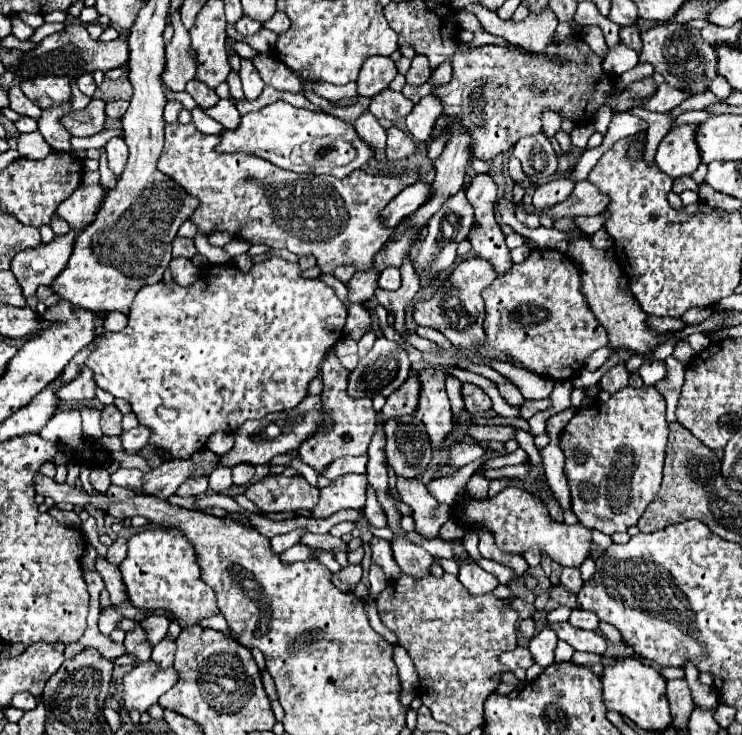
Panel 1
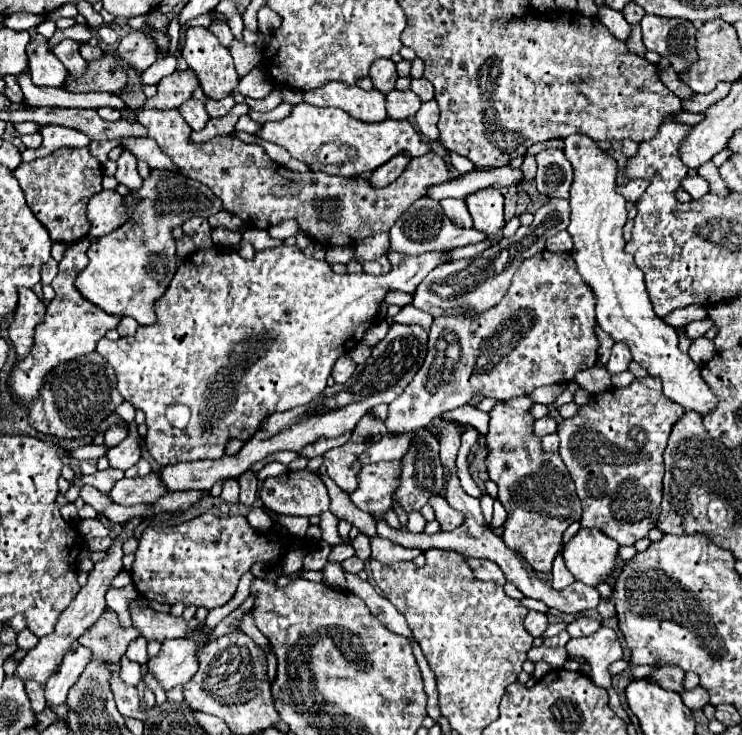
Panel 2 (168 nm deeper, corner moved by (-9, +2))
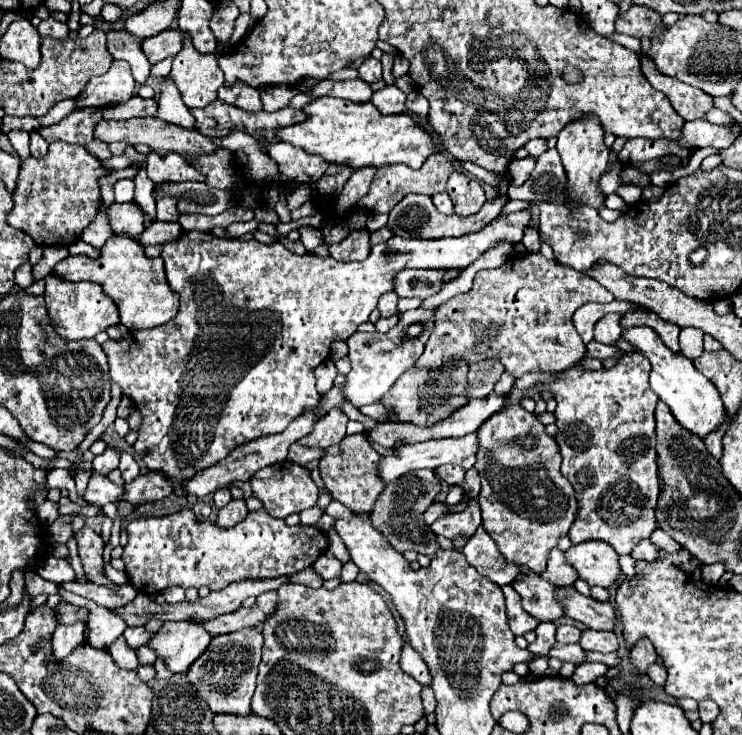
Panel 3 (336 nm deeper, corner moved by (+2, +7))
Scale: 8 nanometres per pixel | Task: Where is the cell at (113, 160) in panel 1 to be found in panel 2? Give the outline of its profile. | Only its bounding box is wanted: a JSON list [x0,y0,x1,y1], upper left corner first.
[116,150,142,190]

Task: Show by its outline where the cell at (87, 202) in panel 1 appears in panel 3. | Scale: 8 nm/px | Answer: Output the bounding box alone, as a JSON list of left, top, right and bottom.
[107,201,145,237]

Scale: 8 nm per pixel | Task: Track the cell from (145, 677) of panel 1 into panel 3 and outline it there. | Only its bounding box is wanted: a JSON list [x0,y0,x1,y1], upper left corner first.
[151,621,213,673]

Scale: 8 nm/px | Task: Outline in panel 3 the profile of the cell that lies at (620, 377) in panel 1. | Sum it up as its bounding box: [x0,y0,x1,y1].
[595,313,621,345]

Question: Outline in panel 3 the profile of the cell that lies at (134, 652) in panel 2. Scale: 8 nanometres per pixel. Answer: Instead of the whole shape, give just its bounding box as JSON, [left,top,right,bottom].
[123,627,153,649]

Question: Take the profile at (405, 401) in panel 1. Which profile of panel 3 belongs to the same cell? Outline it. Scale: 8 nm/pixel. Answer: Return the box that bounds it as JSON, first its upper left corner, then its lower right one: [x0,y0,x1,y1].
[417,253,615,379]

